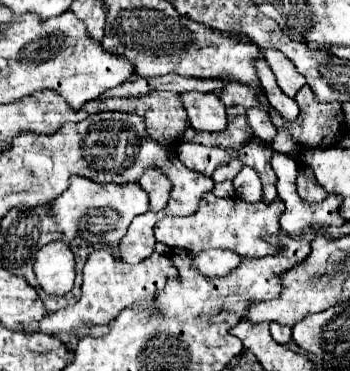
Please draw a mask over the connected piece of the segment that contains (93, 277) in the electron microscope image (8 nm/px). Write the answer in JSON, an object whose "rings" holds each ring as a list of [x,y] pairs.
{"rings":[[[105,250],[91,252],[89,260],[83,268],[83,286],[81,286],[83,294],[81,294],[79,302],[75,306],[61,308],[61,310],[45,316],[45,320],[41,320],[41,332],[57,336],[69,346],[69,340],[71,340],[77,324],[85,324],[85,322],[109,324],[129,304],[151,304],[155,290],[161,290],[166,285],[169,276],[177,276],[177,270],[169,262],[169,256],[165,256],[165,254],[153,252],[139,264],[131,266],[111,252],[105,252]]]}

